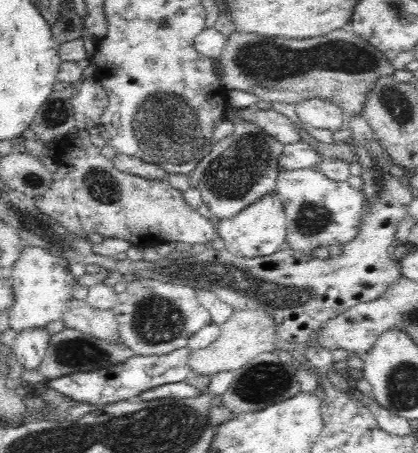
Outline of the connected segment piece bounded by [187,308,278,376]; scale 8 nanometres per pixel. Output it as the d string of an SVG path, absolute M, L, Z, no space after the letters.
M259 308L235 310L224 324L219 325L221 328L220 336L210 346L190 353L187 363L191 374L210 376L210 374L218 374L218 372L236 371L251 358L272 352L276 348L274 343L278 338L273 318L274 316L270 313Z

